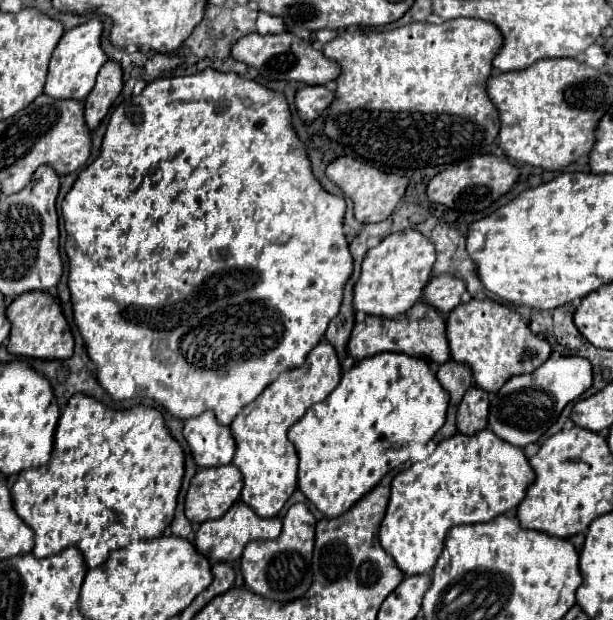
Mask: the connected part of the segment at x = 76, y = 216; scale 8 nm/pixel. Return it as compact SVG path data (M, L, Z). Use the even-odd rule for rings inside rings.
M204 69L204 73L156 79L148 83L140 97L134 97L130 105L124 101L114 109L102 141L102 155L80 171L74 187L68 191L62 203L68 233L68 287L72 293L74 319L86 341L88 355L96 363L100 385L112 399L132 399L144 391L144 397L160 401L160 405L164 405L178 419L196 417L212 409L222 425L230 425L242 407L256 399L280 373L304 365L310 349L322 341L328 323L338 315L344 285L354 271L354 261L348 251L342 223L344 213L344 197L324 191L320 181L314 177L306 147L298 139L292 125L290 107L284 93L244 79L238 73L222 73L216 69ZM160 329L166 329L166 355L162 351Z

